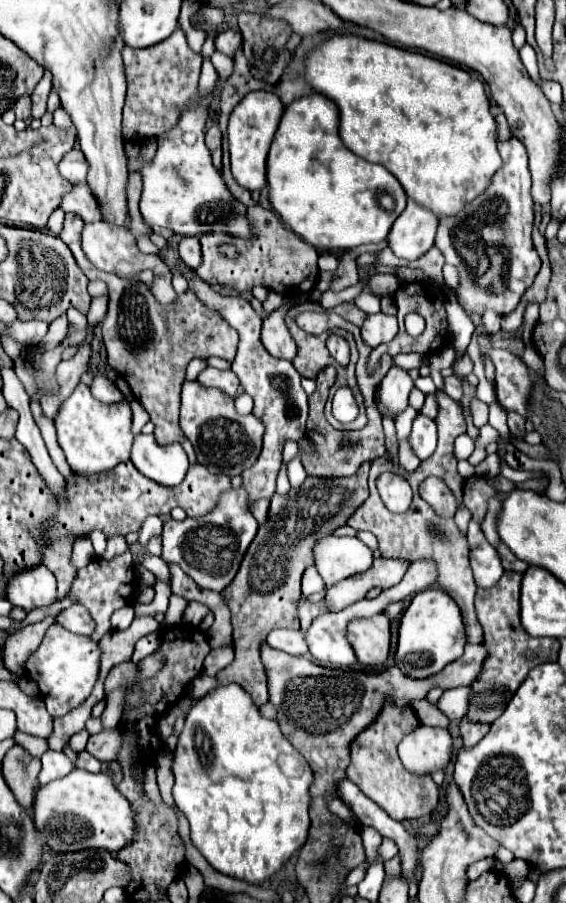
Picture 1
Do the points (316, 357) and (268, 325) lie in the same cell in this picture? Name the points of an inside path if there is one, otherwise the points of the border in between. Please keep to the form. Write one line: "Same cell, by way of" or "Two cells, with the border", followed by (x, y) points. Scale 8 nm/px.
Two cells, with the border (288, 308), (285, 316), (286, 327), (290, 330), (292, 339), (294, 339), (297, 345), (297, 355), (291, 360)

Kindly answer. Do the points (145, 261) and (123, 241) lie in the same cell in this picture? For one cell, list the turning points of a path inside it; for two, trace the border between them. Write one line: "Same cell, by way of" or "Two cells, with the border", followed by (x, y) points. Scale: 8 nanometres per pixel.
Same cell, by way of (129, 258)

